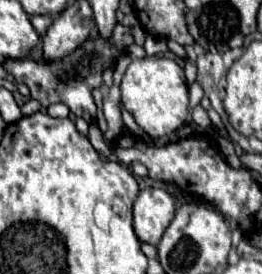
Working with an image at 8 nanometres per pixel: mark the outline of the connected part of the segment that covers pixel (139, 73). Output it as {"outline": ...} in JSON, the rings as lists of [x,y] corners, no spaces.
{"outline":[[[169,57],[133,59],[121,79],[121,101],[135,117],[137,125],[151,137],[163,137],[177,131],[189,115],[189,89],[183,69]]]}

